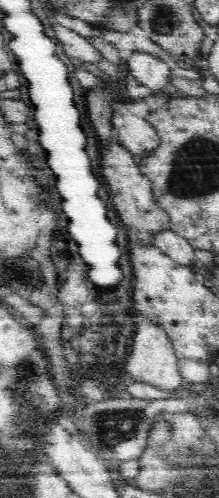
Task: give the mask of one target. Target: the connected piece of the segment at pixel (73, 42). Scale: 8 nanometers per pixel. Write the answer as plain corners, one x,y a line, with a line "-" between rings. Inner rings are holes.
52,21
52,28
55,31
55,41
62,45
62,49
69,57
85,63
97,63
101,59
101,52
97,51
86,37
55,21

